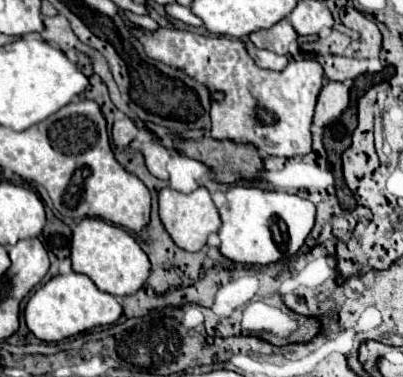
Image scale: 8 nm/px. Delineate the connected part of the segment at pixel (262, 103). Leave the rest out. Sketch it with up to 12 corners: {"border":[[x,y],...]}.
{"border":[[161,27],[151,59],[207,89],[211,137],[311,153],[317,61],[267,71],[239,39]]}

